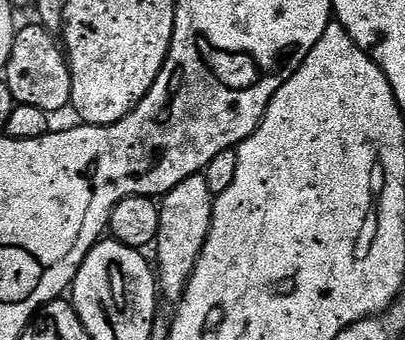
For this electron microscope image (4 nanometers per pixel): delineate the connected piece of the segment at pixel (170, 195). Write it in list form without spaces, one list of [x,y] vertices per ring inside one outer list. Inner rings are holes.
[[[205,175],[186,177],[174,189],[161,197],[159,203],[160,227],[157,228],[154,252],[156,252],[156,280],[161,297],[171,304],[181,302],[187,282],[198,263],[200,252],[206,243],[214,211],[214,195],[208,188]]]

